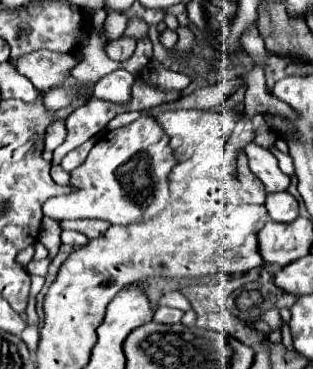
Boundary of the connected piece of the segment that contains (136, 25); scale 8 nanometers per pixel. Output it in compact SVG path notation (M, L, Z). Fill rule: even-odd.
M130 18L124 36L132 36L132 38L140 40L140 38L148 36L148 24L146 24L142 18Z

